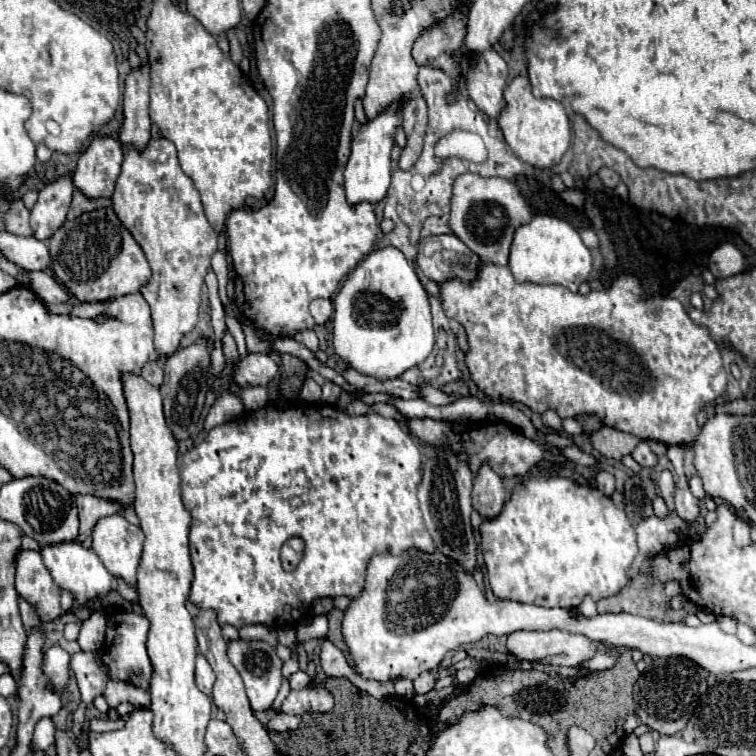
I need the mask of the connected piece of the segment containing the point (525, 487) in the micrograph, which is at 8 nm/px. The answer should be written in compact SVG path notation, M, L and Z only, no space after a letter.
M531 476L527 478L527 482L519 484L511 496L511 500L507 500L503 512L495 518L495 520L487 520L481 524L481 552L483 552L483 560L487 566L487 574L489 574L489 584L493 588L493 594L501 600L517 600L517 602L525 602L525 604L539 604L539 606L561 606L561 608L573 608L579 606L581 600L585 596L591 596L595 602L601 598L609 598L615 596L625 584L627 584L627 568L631 566L633 558L637 556L637 536L633 530L633 524L629 522L627 514L617 508L613 504L613 500L609 496L605 496L603 492L599 492L597 488L589 488L589 486L579 486L573 480L567 478L545 478L545 476Z

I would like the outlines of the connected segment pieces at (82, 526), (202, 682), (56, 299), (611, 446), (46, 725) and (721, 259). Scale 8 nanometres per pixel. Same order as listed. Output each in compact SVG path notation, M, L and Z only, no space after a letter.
M77 496L75 504L79 510L79 534L75 542L83 542L93 532L93 526L97 524L99 518L111 516L121 510L117 502L95 498L95 496Z
M203 654L197 656L197 668L195 668L195 682L197 682L197 688L205 694L211 694L211 688L213 688L213 682L215 682L215 674L209 666L209 662L205 660Z
M44 271L27 272L31 276L31 290L47 304L63 304L69 300L69 292L61 282Z
M601 426L597 432L591 434L591 442L605 458L621 460L625 454L631 454L635 450L635 446L639 442L643 442L643 438L615 430L611 426Z
M51 718L39 720L37 726L35 726L35 732L33 732L33 740L31 740L33 752L47 750L53 744L53 740L55 740L55 728L53 728Z
M721 244L709 256L709 270L715 278L729 278L745 270L743 254L733 244Z

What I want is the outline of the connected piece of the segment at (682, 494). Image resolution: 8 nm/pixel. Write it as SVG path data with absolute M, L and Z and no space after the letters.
M685 488L675 490L675 510L685 522L693 522L699 516L699 500Z

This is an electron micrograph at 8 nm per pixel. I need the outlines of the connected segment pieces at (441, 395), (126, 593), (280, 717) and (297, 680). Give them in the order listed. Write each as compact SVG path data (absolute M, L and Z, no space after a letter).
M423 386L421 388L421 396L423 396L425 402L435 404L435 406L445 406L445 404L451 404L453 400L457 400L455 394L445 394L443 390L433 388L433 386Z
M115 580L115 588L117 588L117 592L121 594L121 598L125 598L125 600L129 600L129 602L137 602L137 598L139 598L137 590L135 590L135 588L129 588L127 584L123 584L123 580Z
M275 714L267 728L269 730L275 730L275 732L287 732L287 730L295 730L301 722L301 716L287 716L287 714Z
M303 670L295 672L295 674L289 678L289 686L291 686L291 690L301 690L301 688L305 688L309 682L311 682L311 680L309 680L309 676L307 676Z

